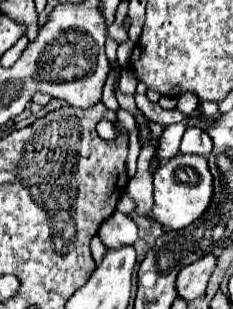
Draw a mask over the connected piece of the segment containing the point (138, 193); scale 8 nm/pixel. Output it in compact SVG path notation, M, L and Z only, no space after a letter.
M150 122L150 132L152 132L152 142L144 144L138 156L138 168L136 168L136 176L130 178L128 182L128 196L134 200L136 208L134 212L142 218L150 218L150 212L154 208L154 198L152 198L152 172L150 172L150 158L154 154L154 148L158 146L158 138L162 134L164 126Z

